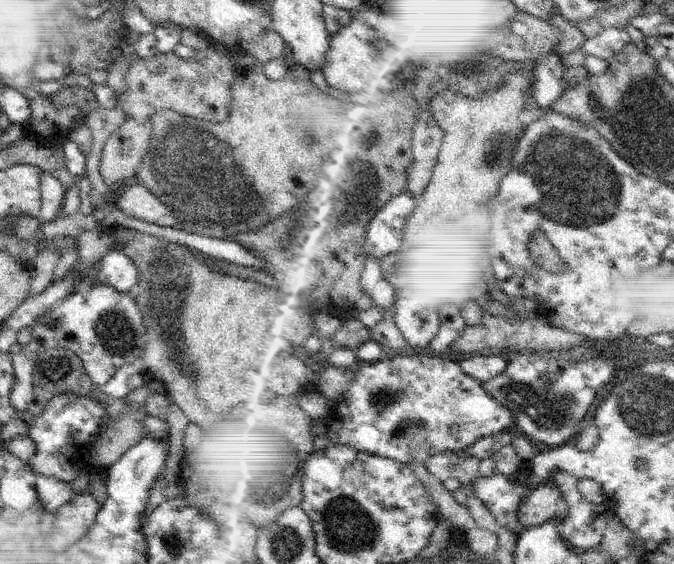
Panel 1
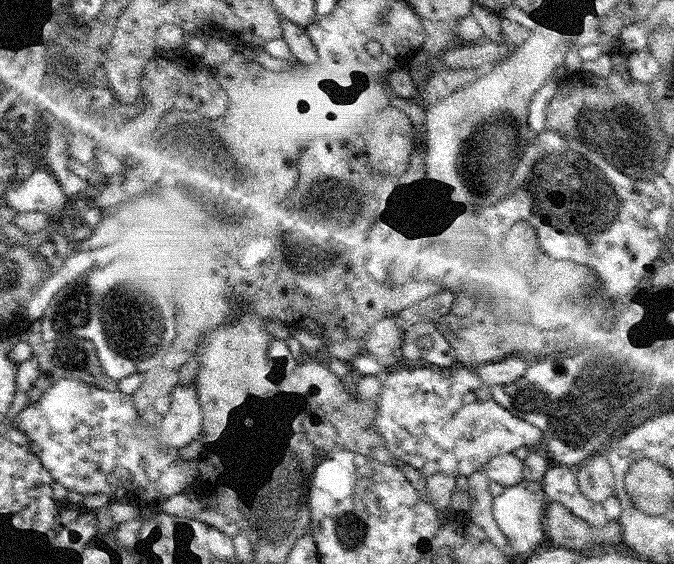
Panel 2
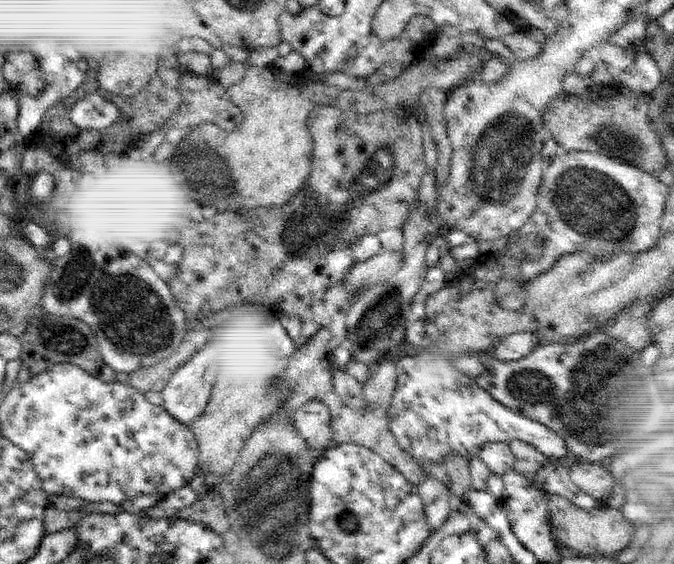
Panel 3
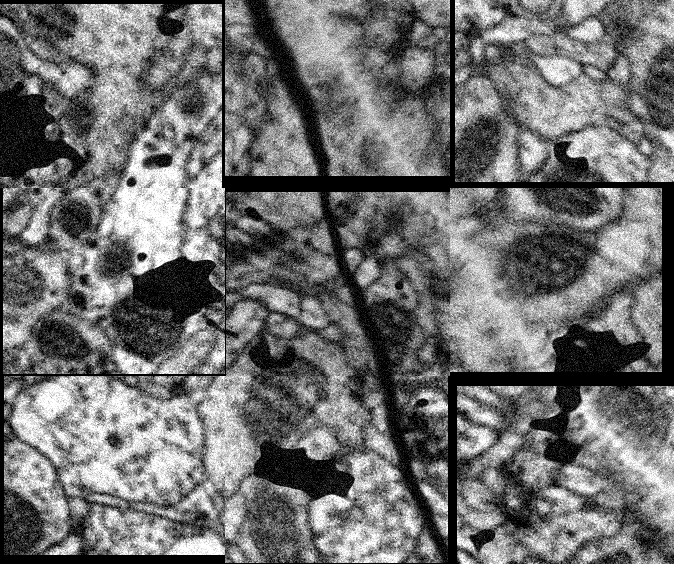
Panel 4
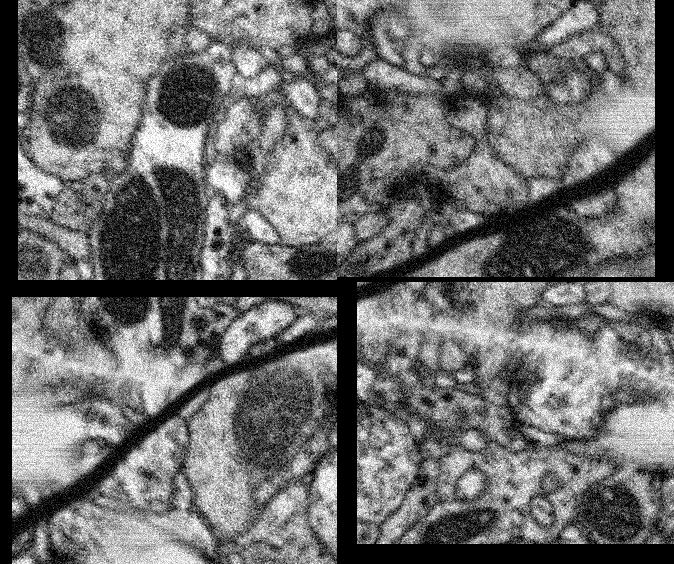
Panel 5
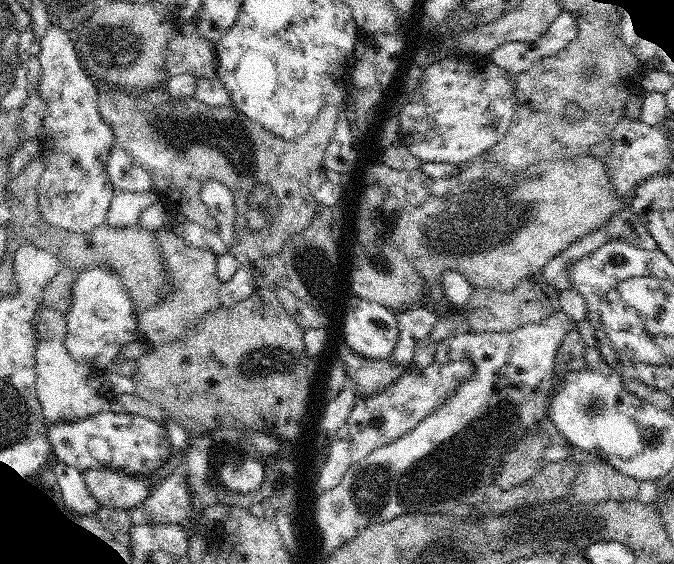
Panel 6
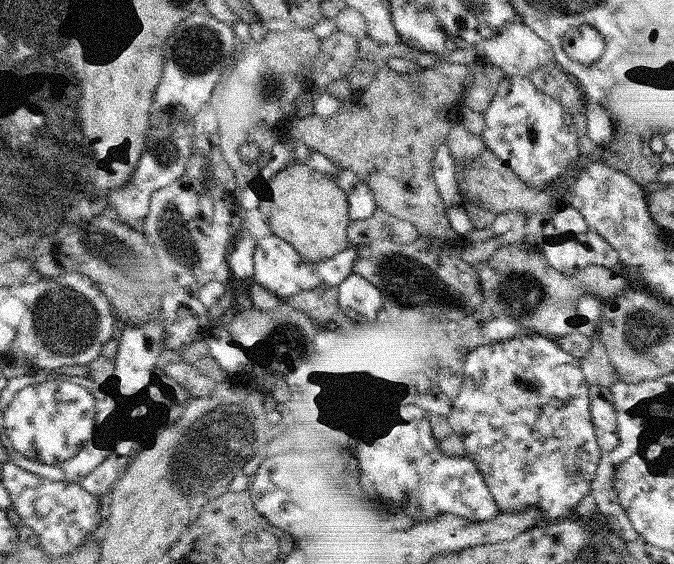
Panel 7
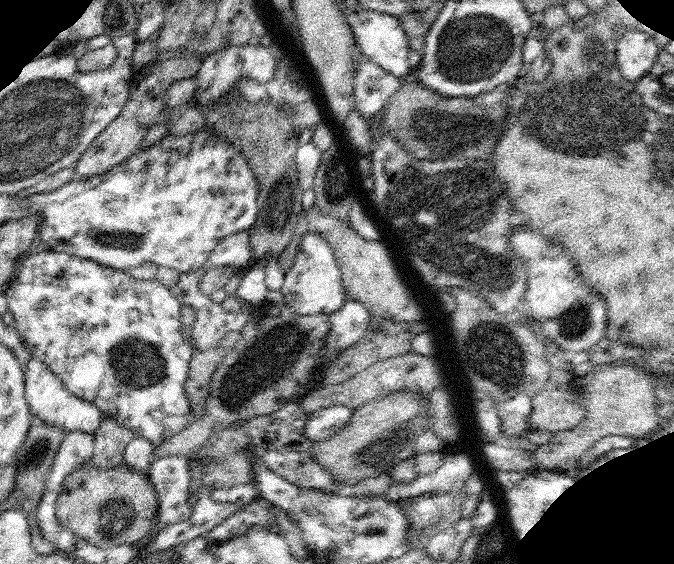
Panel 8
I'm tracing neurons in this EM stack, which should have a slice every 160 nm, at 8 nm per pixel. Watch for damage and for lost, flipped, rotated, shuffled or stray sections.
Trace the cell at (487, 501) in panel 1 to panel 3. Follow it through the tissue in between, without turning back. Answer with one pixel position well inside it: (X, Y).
(528, 510)

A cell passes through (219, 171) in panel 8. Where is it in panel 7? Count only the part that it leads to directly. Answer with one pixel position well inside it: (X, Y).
(400, 463)

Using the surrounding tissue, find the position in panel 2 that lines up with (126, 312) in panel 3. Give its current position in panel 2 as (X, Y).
(131, 320)

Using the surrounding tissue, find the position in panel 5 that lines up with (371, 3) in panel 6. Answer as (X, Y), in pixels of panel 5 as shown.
(526, 466)

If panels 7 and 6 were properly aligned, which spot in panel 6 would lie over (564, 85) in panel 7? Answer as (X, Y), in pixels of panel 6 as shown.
(40, 323)

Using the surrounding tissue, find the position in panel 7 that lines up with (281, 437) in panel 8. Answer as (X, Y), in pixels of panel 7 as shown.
(493, 241)

